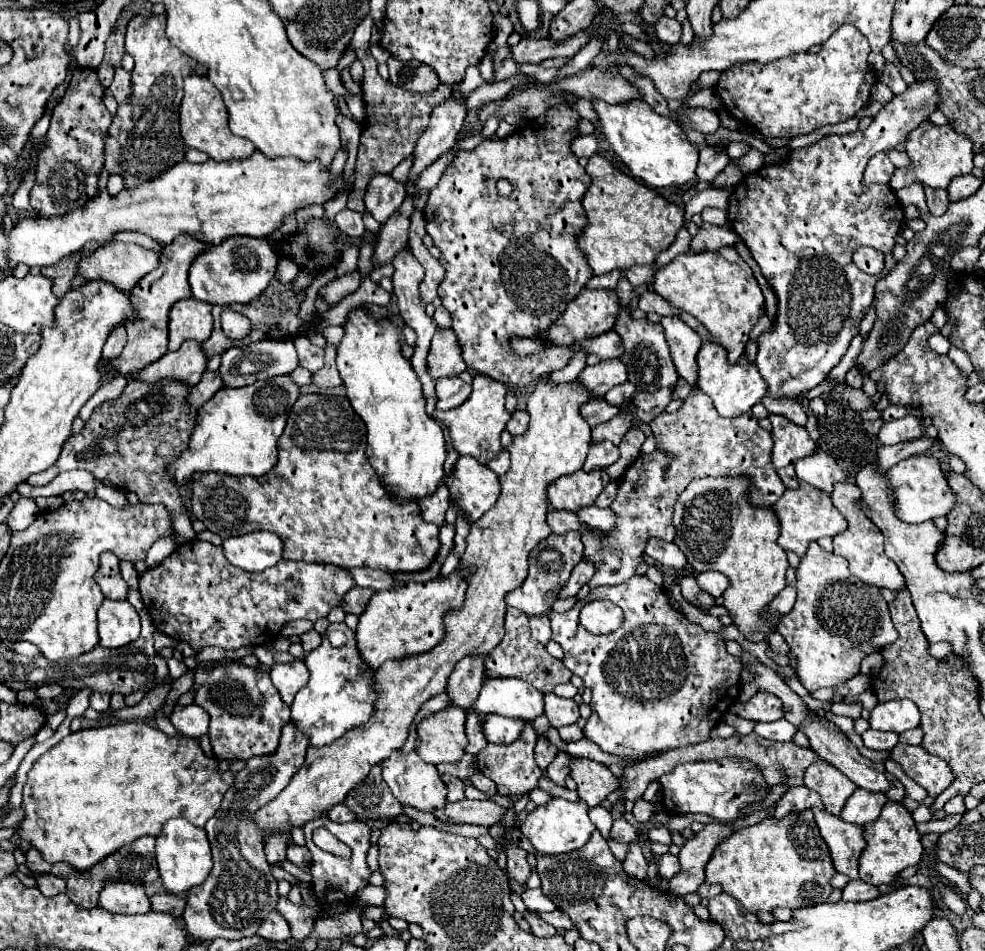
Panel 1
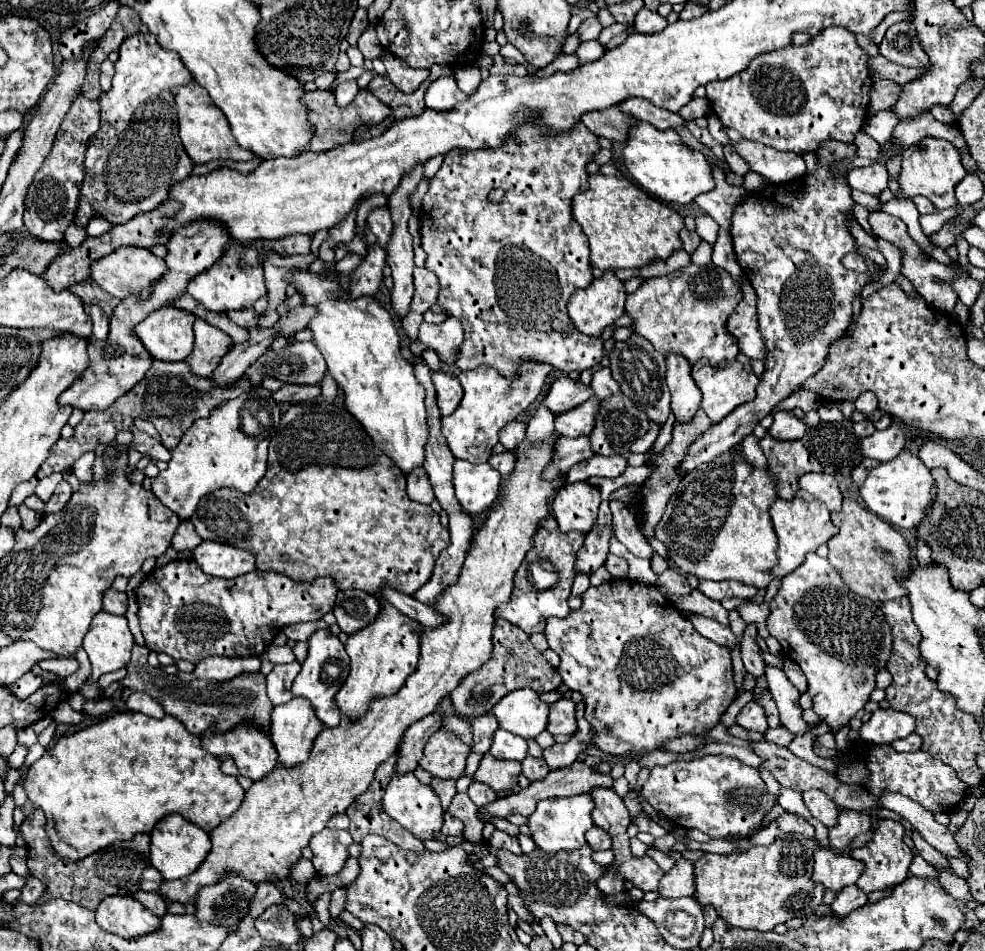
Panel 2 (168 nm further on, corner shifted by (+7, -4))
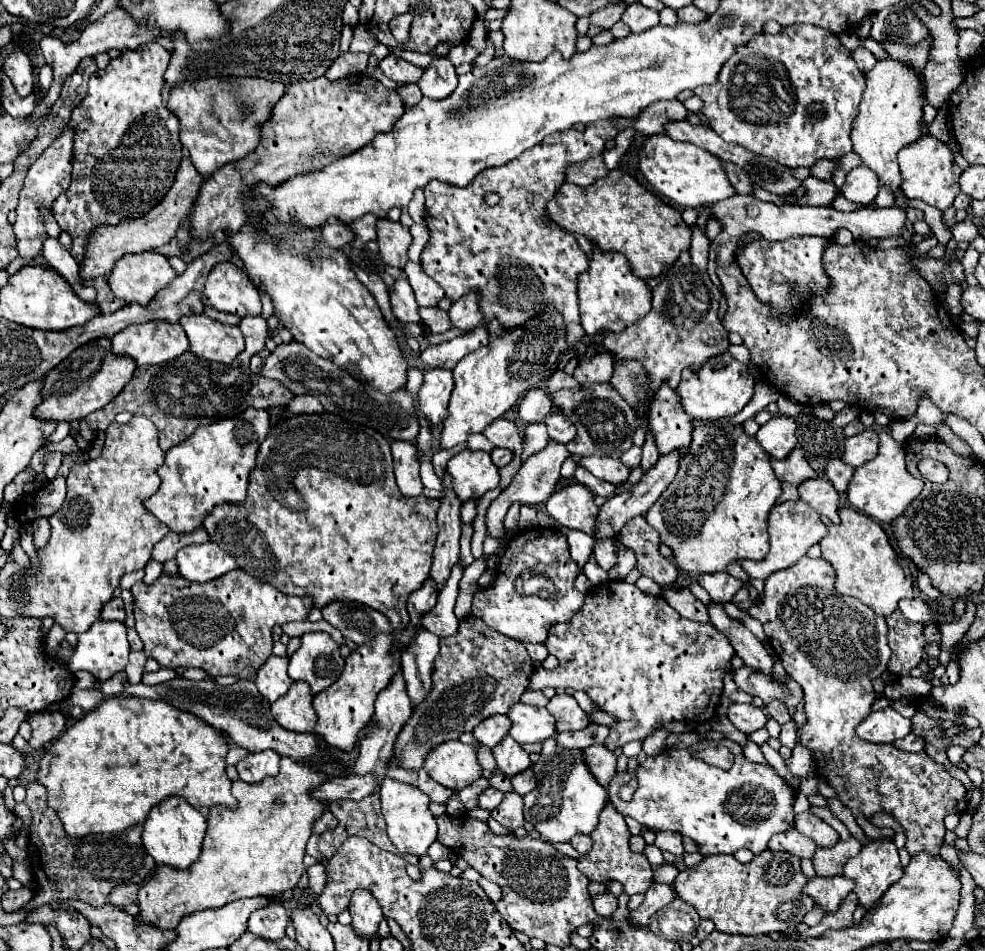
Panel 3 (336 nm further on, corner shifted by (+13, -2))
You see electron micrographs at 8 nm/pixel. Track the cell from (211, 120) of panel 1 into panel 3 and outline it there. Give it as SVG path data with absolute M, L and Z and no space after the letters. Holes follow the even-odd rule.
M208 78L208 80L198 80L198 82L180 82L180 84L176 84L170 90L170 96L168 96L168 108L180 120L180 142L188 150L196 170L202 176L210 176L218 168L222 168L224 164L246 158L258 146L258 130L254 126L258 126L258 124L262 124L262 122L266 122L270 118L270 104L276 104L282 98L284 92L286 92L284 84L258 80L258 78L230 78L230 80ZM244 106L252 106L250 118L242 116Z

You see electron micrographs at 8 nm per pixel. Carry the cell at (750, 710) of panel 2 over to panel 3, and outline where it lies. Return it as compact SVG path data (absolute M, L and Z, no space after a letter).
M730 704L728 720L744 734L752 734L766 724L766 714L754 704Z

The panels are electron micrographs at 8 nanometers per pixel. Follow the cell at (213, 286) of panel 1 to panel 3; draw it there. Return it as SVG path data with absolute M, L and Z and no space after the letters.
M232 262L216 264L206 280L202 302L220 312L238 314L240 318L262 312L258 288L248 280L248 274Z

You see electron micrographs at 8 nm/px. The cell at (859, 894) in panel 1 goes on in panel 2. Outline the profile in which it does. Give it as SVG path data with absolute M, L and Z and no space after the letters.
M852 884L852 886L846 886L846 888L836 896L836 900L832 902L830 908L832 908L832 914L836 914L836 916L846 916L846 914L850 914L852 910L862 908L866 902L868 902L866 894L864 894L862 890L858 890L856 884Z

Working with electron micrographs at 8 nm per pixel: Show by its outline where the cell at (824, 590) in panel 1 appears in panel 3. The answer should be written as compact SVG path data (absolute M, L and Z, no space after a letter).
M802 556L792 568L774 572L764 586L764 602L756 606L756 610L748 610L752 618L760 620L768 638L770 646L780 656L784 670L804 688L804 710L806 710L806 724L800 734L800 742L814 752L816 770L818 774L828 778L828 784L838 790L838 800L852 808L856 814L862 812L866 818L874 812L886 810L890 812L904 828L906 828L906 850L916 856L920 852L928 852L930 856L940 854L940 844L944 840L944 818L946 814L961 814L966 810L964 784L944 772L940 764L928 760L924 752L902 752L892 744L872 744L860 740L856 736L856 726L862 718L868 716L870 706L876 698L870 674L880 676L886 670L890 660L890 646L888 646L888 624L882 616L874 614L856 598L848 598L836 592L834 586L834 568L818 558Z

